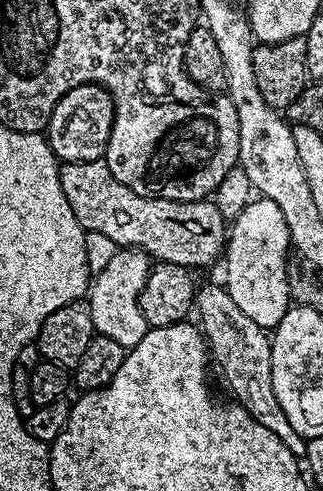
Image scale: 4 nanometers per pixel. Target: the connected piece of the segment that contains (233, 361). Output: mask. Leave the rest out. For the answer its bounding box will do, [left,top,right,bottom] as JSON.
[195,286,306,458]

